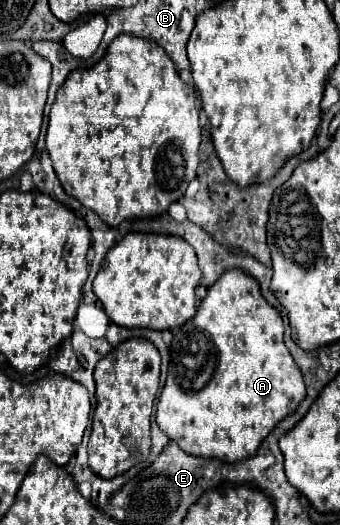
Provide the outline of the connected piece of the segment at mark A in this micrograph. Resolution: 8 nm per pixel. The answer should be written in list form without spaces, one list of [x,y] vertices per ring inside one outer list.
[[[225,271],[225,275],[209,287],[197,315],[189,323],[173,329],[171,361],[165,387],[159,395],[155,421],[187,455],[235,463],[253,457],[259,443],[285,415],[297,409],[303,397],[303,375],[283,343],[283,317],[279,309],[265,301],[259,283],[251,275],[245,275],[245,271]]]

